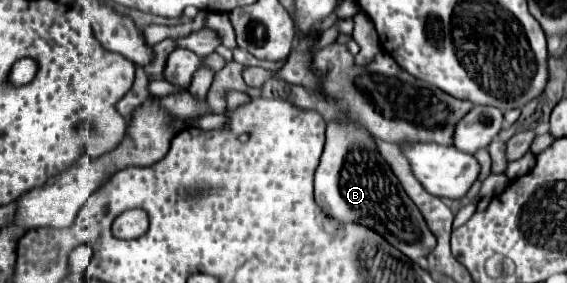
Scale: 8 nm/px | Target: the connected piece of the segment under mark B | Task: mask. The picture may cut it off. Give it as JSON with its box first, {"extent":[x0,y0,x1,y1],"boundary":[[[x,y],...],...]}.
{"extent":[315,123,435,261],"boundary":[[[355,123],[327,125],[327,141],[315,171],[315,201],[329,217],[339,223],[359,223],[389,241],[411,261],[425,257],[435,247],[435,237],[427,229],[419,209],[401,189],[389,165],[381,159],[369,133]]]}

